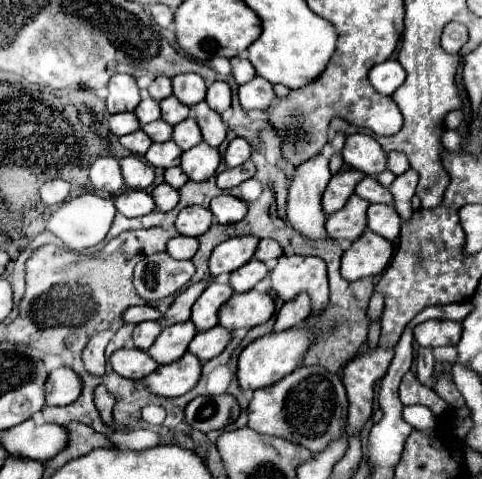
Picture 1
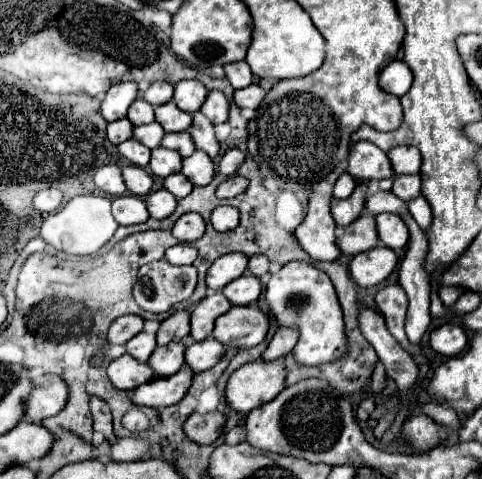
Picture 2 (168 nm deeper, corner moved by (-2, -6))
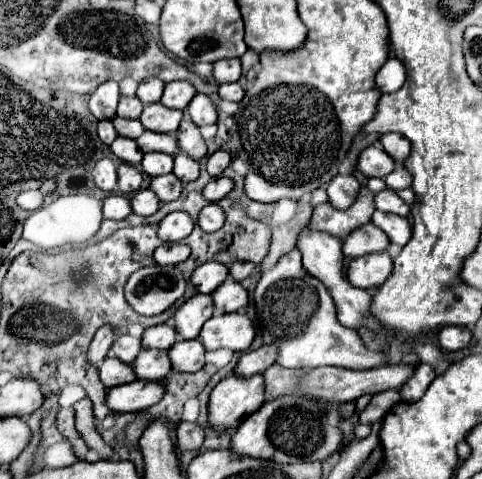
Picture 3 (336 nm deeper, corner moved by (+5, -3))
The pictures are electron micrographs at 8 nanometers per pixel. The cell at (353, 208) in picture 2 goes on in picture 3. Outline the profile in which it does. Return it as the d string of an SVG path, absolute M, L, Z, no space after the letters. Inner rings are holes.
M365 186L359 190L357 200L347 210L337 210L331 206L331 202L319 204L311 216L311 228L329 232L337 238L345 238L351 230L367 224L373 212L375 212L373 192Z

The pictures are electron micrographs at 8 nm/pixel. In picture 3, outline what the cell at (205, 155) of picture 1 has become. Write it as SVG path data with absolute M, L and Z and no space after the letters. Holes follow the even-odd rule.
M179 152L179 154L175 154L173 174L175 174L177 178L181 178L183 184L193 182L193 180L197 180L197 176L199 176L199 162L197 162L197 160L191 160L189 156L185 156L185 152Z

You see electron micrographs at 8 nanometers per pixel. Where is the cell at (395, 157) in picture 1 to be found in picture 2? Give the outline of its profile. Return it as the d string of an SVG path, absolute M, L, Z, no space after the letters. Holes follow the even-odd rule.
M406 145L394 147L392 151L388 151L388 157L392 161L394 173L398 175L420 171L420 151L416 147L406 147Z

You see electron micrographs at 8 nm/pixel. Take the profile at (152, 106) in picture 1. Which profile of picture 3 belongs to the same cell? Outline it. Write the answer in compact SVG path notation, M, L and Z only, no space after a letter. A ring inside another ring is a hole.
M121 96L119 108L117 108L117 116L119 118L139 118L141 112L143 112L143 102L139 98Z

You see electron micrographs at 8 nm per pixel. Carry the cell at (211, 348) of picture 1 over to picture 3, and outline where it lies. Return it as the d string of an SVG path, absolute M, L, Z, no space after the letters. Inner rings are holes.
M199 338L175 342L173 348L169 348L169 358L175 370L197 372L205 364L205 346Z

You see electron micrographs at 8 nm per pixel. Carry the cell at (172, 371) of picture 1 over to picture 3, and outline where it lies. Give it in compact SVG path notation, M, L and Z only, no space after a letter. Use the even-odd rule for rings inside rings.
M135 380L131 384L109 388L107 406L113 412L139 412L157 404L165 394L165 384Z

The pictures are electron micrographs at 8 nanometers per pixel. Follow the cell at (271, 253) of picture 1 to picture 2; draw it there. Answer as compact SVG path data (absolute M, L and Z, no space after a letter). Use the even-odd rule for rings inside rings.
M254 255L248 259L248 273L254 277L262 277L268 271L268 257L264 255Z

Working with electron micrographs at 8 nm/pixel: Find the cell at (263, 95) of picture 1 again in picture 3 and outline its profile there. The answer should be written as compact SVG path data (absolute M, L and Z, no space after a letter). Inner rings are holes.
M235 82L235 84L221 84L221 86L219 86L219 96L221 96L223 100L239 102L239 100L243 98L243 94L245 94L245 90L243 90L243 86L241 86L239 82Z

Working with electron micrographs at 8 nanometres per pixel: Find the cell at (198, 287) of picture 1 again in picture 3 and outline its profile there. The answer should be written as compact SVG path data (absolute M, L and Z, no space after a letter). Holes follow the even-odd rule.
M157 324L143 332L143 348L157 348L157 350L169 350L175 344L177 330L169 324Z

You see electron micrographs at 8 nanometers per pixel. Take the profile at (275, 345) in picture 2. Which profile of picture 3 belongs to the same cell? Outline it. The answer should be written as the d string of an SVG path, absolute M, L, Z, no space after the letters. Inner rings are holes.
M261 346L253 352L245 352L239 358L235 374L239 376L253 376L265 372L277 360L277 346Z

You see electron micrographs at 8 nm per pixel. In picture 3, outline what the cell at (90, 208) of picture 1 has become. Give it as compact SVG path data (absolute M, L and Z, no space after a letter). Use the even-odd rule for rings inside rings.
M73 194L73 196L61 196L53 200L49 206L43 206L35 210L27 220L25 220L25 230L23 238L31 240L43 250L49 248L61 248L67 244L85 244L97 234L103 222L103 212L101 212L103 200L87 196L87 194Z

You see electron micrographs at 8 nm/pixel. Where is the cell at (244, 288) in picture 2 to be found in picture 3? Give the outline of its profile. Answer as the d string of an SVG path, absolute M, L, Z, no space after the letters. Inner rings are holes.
M225 280L213 294L213 302L217 312L237 312L247 306L249 294L237 280Z

